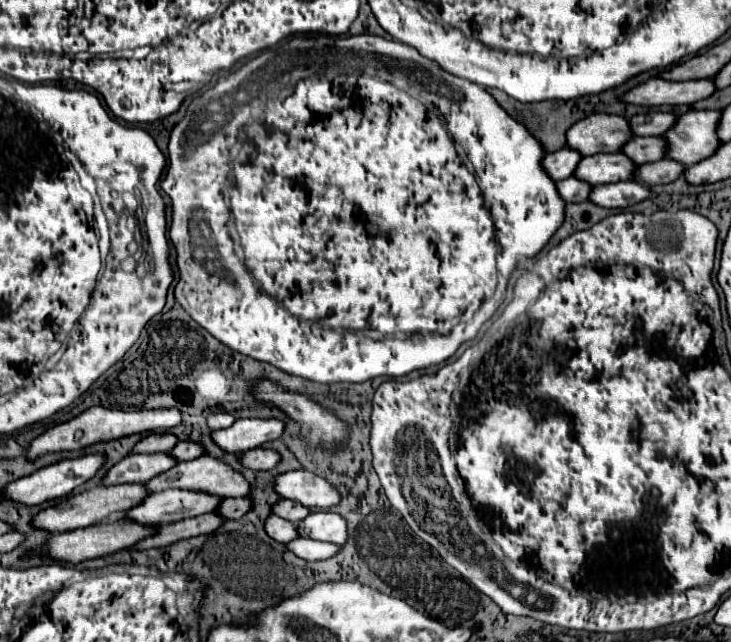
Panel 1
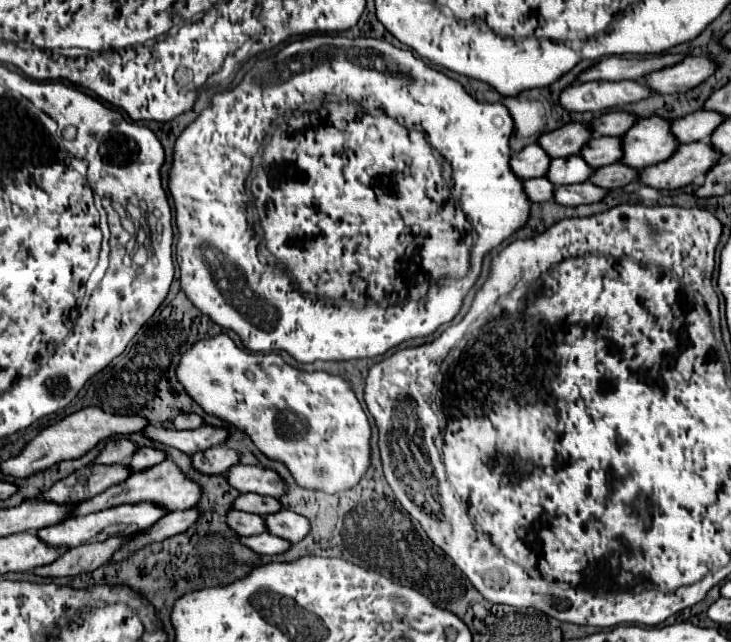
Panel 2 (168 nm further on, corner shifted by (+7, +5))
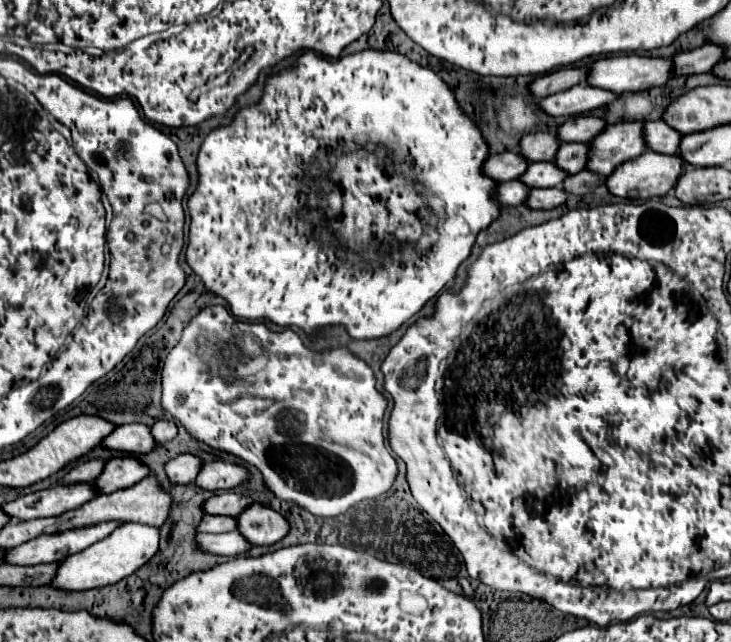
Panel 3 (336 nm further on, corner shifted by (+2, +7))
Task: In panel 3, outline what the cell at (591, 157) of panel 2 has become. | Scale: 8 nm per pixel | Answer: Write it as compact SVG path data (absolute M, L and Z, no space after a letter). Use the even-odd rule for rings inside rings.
M590 141L588 143L562 143L556 155L556 165L560 165L560 169L568 171L570 175L576 175L586 169L590 149L592 149Z

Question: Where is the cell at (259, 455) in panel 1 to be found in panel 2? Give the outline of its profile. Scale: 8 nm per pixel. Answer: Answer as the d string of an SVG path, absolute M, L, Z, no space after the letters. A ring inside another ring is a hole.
M213 447L191 455L193 469L205 475L223 475L235 463L239 463L239 453L229 447Z

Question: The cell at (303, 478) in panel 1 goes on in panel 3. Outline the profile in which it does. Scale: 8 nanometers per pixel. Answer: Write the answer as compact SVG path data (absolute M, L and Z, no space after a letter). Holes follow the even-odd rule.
M208 461L198 473L196 485L208 491L234 489L238 485L244 485L248 479L250 479L250 471L242 465L230 461Z

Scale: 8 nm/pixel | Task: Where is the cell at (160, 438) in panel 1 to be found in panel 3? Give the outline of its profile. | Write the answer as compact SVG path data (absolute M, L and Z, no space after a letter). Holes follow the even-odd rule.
M90 459L86 463L76 465L64 479L62 483L70 483L70 481L96 481L104 469L106 459Z

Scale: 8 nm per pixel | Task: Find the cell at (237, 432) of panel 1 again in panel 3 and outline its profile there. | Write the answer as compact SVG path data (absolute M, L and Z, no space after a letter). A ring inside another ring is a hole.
M132 423L132 425L116 427L116 431L112 431L112 435L104 439L104 445L110 449L116 449L116 451L142 455L142 453L156 449L160 443L154 439L150 425Z

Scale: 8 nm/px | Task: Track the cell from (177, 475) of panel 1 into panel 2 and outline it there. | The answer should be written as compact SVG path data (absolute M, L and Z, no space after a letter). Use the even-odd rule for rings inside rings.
M169 459L161 461L159 465L155 467L149 467L145 471L137 471L137 473L131 473L123 483L119 483L119 487L109 487L107 491L103 491L103 495L97 495L95 499L87 499L83 503L77 503L73 509L71 509L71 515L73 517L79 517L79 515L89 515L89 513L97 513L97 511L103 511L103 509L109 509L109 507L117 507L117 505L135 505L135 503L155 503L155 505L161 505L167 513L171 511L183 511L183 509L191 509L195 507L195 503L199 501L199 485L193 483L189 477L185 477L177 465Z

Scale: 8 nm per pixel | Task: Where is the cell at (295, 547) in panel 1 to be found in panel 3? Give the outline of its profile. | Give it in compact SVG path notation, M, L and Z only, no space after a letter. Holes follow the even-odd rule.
M238 531L220 533L220 535L202 533L198 537L198 541L200 541L202 549L208 549L208 553L216 553L216 555L244 555L254 547Z

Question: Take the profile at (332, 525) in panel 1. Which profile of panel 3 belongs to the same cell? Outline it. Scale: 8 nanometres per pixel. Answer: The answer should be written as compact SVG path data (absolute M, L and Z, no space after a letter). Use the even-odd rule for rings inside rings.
M254 503L238 515L238 531L254 545L274 545L290 533L290 523L278 511Z

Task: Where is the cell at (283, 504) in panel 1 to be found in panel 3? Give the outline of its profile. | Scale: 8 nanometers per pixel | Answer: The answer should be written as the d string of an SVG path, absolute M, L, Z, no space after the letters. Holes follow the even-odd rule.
M222 493L222 495L214 495L204 503L204 513L210 515L232 515L238 517L238 513L242 513L246 507L250 507L254 503L252 497L246 497L242 493Z

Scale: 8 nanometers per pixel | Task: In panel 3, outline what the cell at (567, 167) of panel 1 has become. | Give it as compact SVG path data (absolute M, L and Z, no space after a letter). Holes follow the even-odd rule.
M506 151L506 153L490 155L488 161L484 163L484 171L496 177L496 181L510 181L510 179L522 177L528 165L530 163L524 159L524 155L516 151Z

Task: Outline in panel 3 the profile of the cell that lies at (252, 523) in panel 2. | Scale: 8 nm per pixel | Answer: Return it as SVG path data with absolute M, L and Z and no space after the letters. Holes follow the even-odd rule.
M206 515L204 521L200 523L200 533L226 533L236 529L238 529L238 519L228 515Z

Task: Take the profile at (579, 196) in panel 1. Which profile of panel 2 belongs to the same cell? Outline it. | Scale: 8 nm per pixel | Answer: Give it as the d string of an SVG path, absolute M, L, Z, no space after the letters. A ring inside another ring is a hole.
M545 177L523 181L523 191L525 189L527 189L527 199L529 201L541 203L541 201L551 201L553 199L553 185Z

